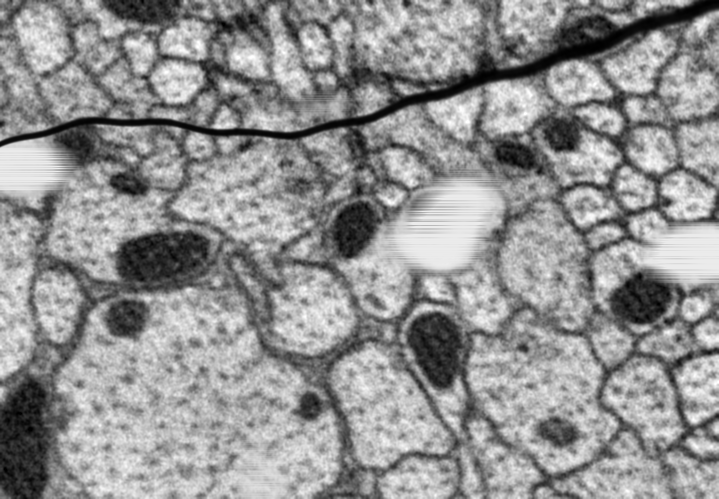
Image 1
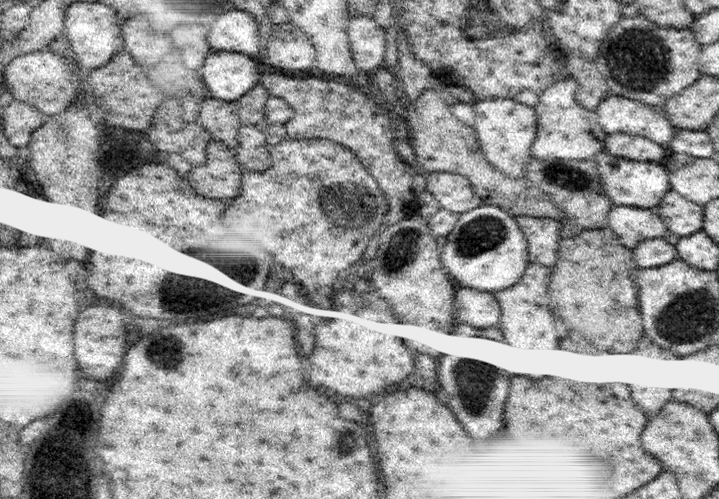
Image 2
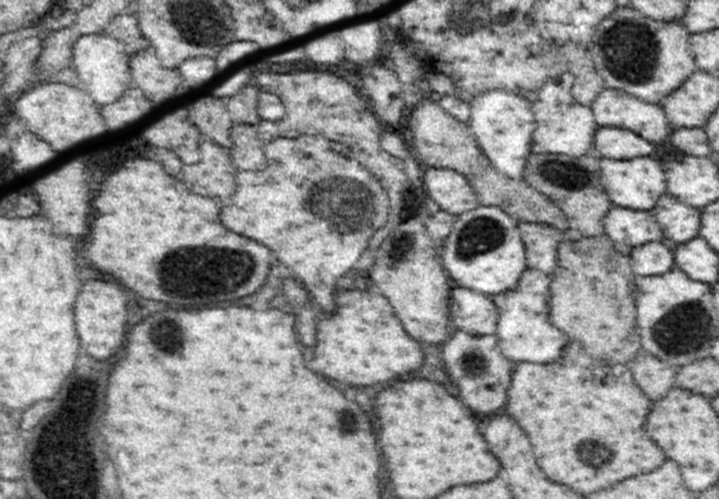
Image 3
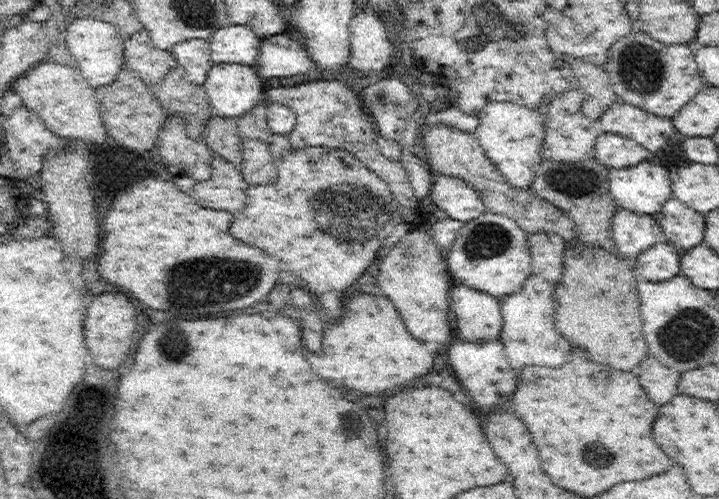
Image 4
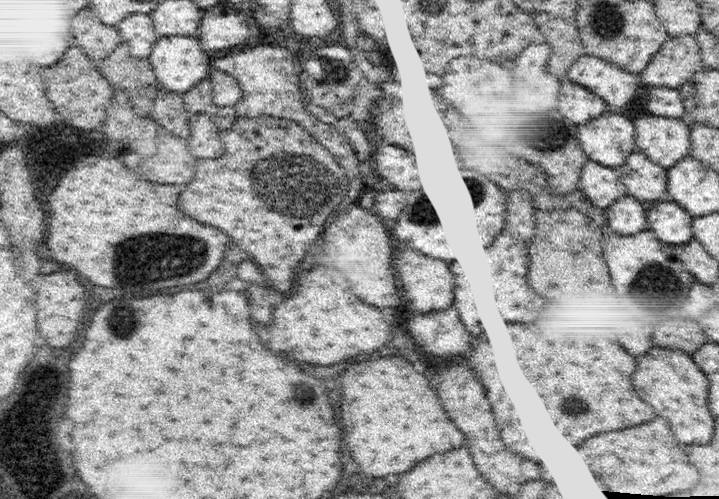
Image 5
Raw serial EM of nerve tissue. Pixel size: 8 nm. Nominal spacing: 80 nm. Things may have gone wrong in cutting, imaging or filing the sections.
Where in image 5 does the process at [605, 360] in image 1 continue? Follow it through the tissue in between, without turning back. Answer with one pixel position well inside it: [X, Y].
[636, 336]

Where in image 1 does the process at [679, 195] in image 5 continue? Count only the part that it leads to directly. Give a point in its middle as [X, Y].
[683, 198]

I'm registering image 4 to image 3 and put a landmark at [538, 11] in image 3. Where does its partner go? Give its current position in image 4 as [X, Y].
[547, 29]

